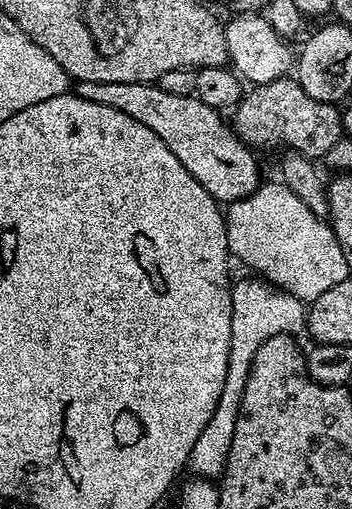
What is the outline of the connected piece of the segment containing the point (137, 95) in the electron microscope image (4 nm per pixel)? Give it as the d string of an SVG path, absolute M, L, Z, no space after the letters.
M79 82L76 93L84 100L92 100L92 104L108 104L108 108L116 108L124 112L124 116L132 116L132 120L140 120L144 128L152 128L172 153L176 160L192 172L192 176L213 196L219 204L229 204L248 196L260 185L258 178L258 158L253 149L241 142L238 133L229 121L226 122L219 111L208 108L194 94L175 96L172 92L164 92L152 82L136 84L116 84L115 82Z

